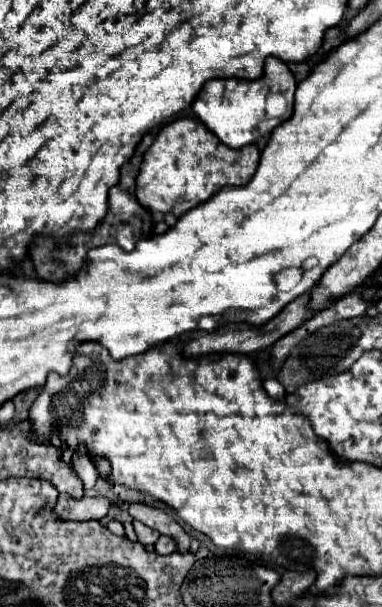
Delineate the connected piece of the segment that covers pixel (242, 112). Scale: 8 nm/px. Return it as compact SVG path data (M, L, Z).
M268 58L264 66L264 76L258 80L245 80L238 78L214 78L206 82L206 86L196 96L192 110L194 114L206 124L210 132L214 132L226 146L230 148L242 148L246 144L256 142L258 138L270 134L282 120L270 120L264 112L266 96L272 92L278 92L286 98L288 111L293 109L294 96L297 89L297 80L294 74L288 70L284 62L278 58Z

